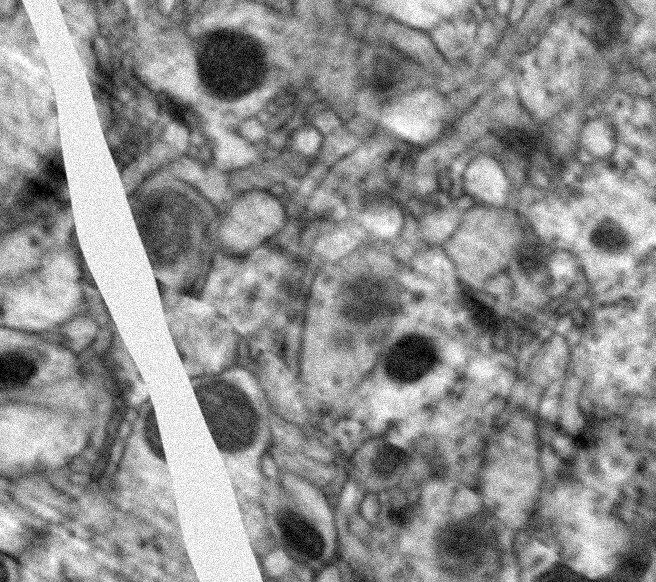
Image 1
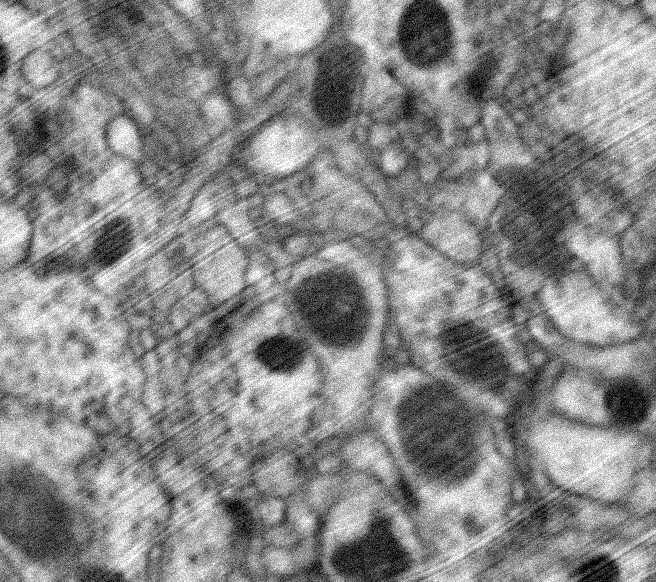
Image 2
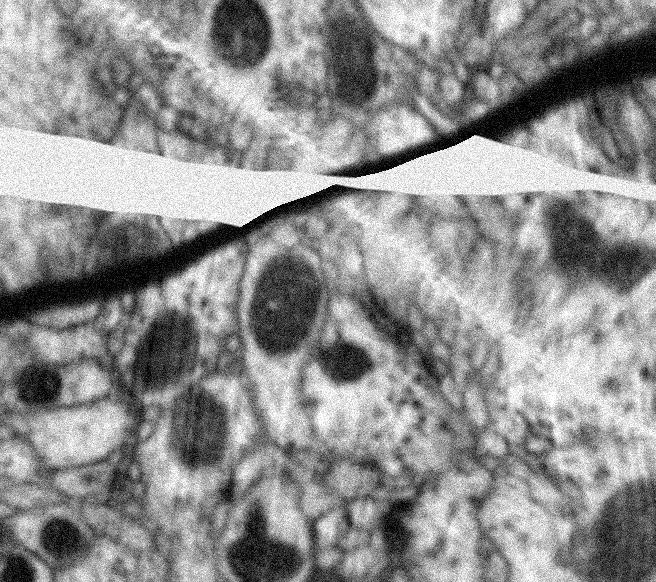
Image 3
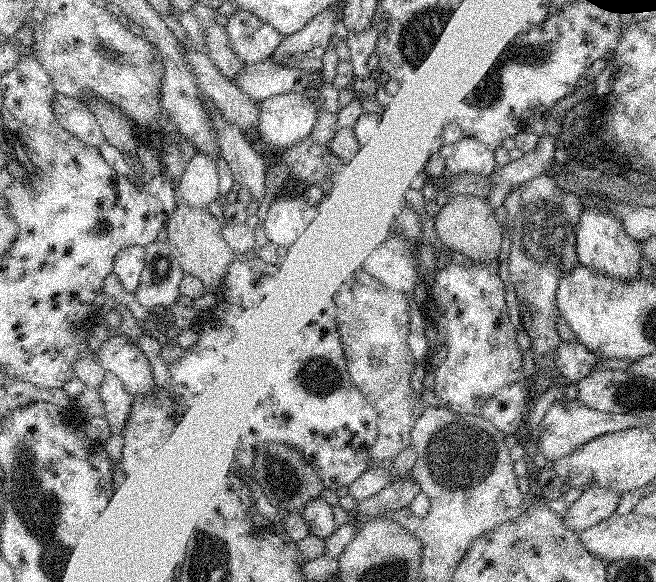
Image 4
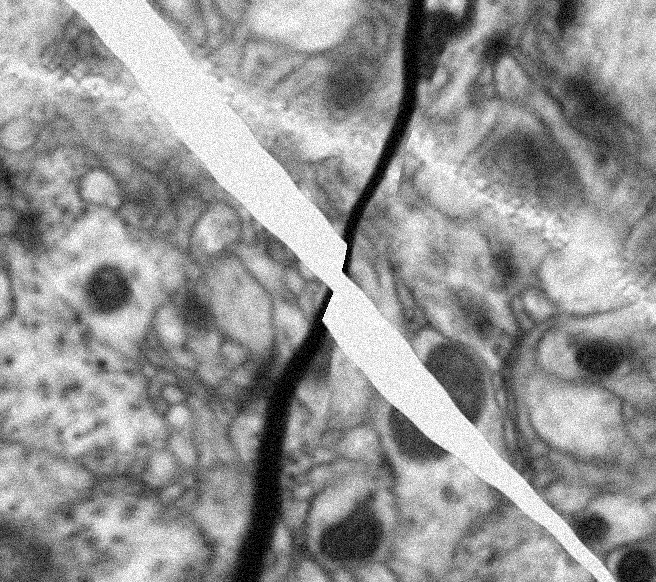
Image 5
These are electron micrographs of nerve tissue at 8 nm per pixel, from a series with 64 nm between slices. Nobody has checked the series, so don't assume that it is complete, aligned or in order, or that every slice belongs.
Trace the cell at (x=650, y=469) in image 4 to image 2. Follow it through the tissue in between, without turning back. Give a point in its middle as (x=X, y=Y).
(x=600, y=464)

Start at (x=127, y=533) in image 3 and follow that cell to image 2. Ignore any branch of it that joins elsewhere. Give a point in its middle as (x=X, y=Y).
(x=569, y=544)

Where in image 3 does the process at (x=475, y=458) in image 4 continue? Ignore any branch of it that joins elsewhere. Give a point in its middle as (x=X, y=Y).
(x=191, y=455)

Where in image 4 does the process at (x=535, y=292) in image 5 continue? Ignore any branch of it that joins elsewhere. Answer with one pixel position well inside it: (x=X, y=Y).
(x=574, y=361)

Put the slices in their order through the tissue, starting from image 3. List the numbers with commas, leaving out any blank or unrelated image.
3, 2, 5, 1, 4

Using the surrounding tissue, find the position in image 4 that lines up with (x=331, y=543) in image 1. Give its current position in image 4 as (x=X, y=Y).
(x=346, y=574)

